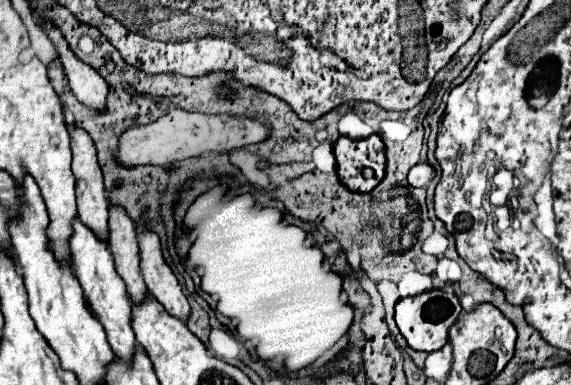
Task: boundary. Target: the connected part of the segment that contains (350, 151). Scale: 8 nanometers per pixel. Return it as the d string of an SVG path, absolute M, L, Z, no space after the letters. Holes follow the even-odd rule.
M377 134L365 140L351 140L341 136L335 144L337 174L341 182L353 192L371 192L385 176L385 148ZM363 168L371 168L375 176L371 180L363 178Z

